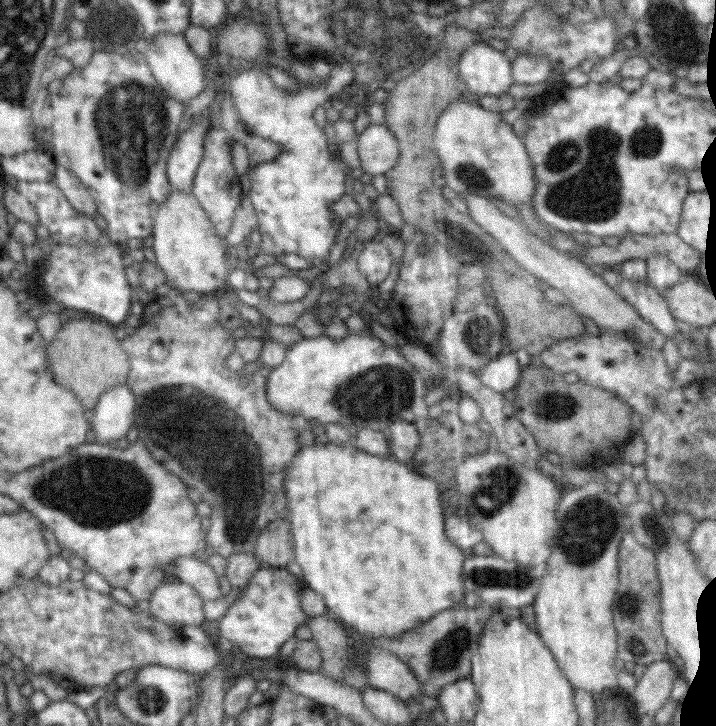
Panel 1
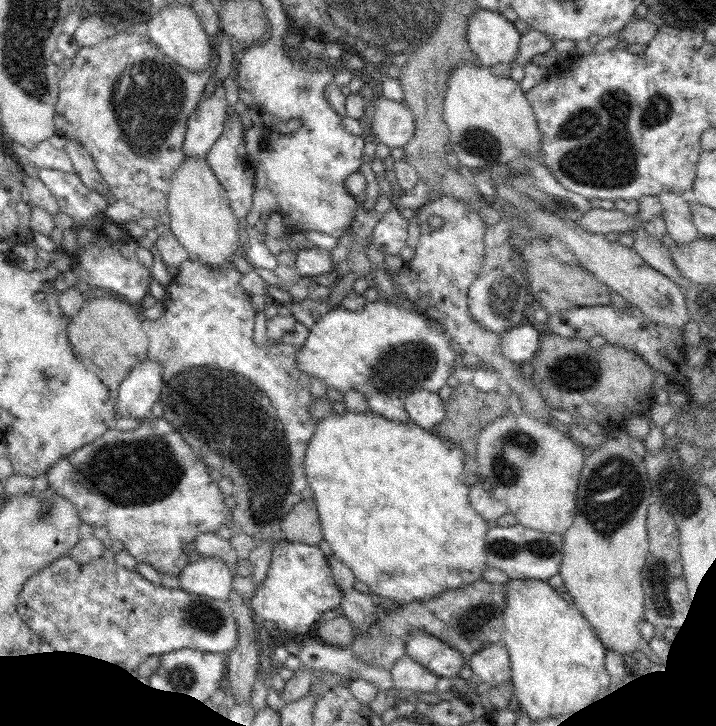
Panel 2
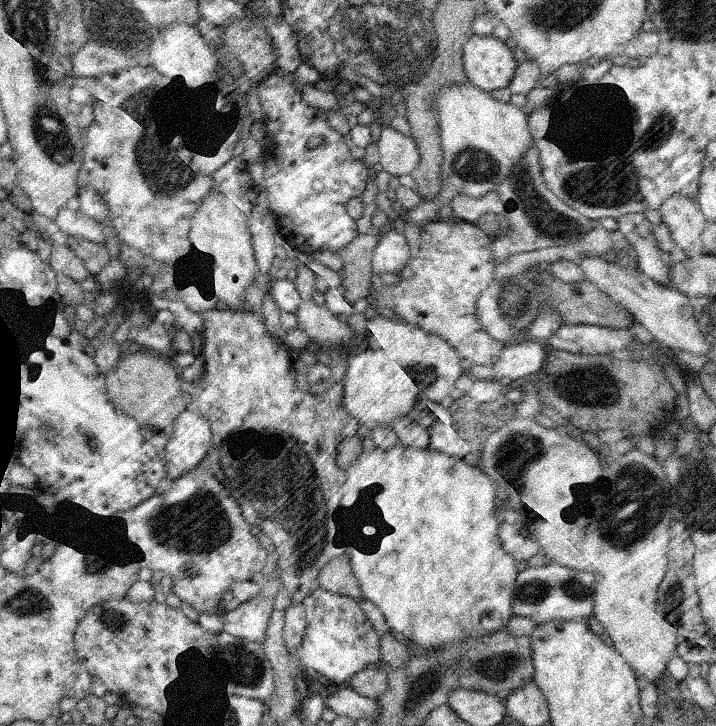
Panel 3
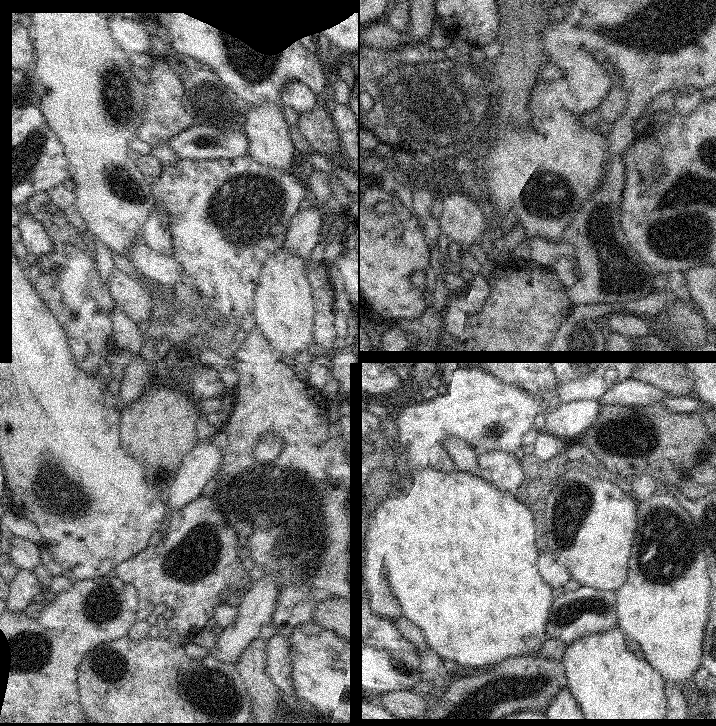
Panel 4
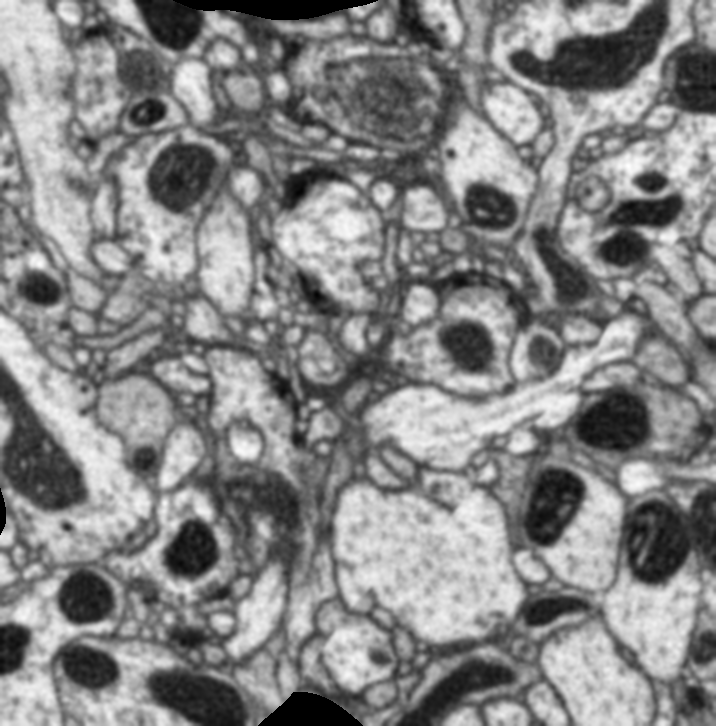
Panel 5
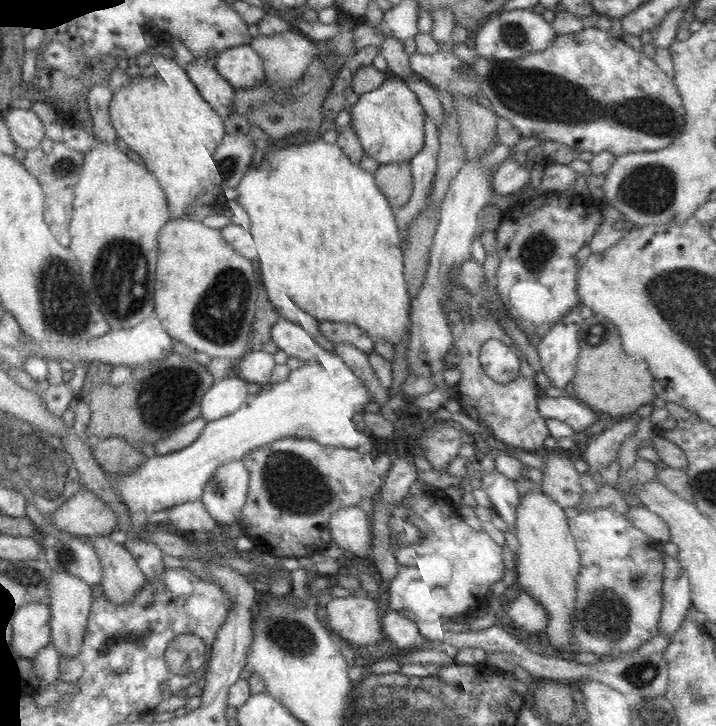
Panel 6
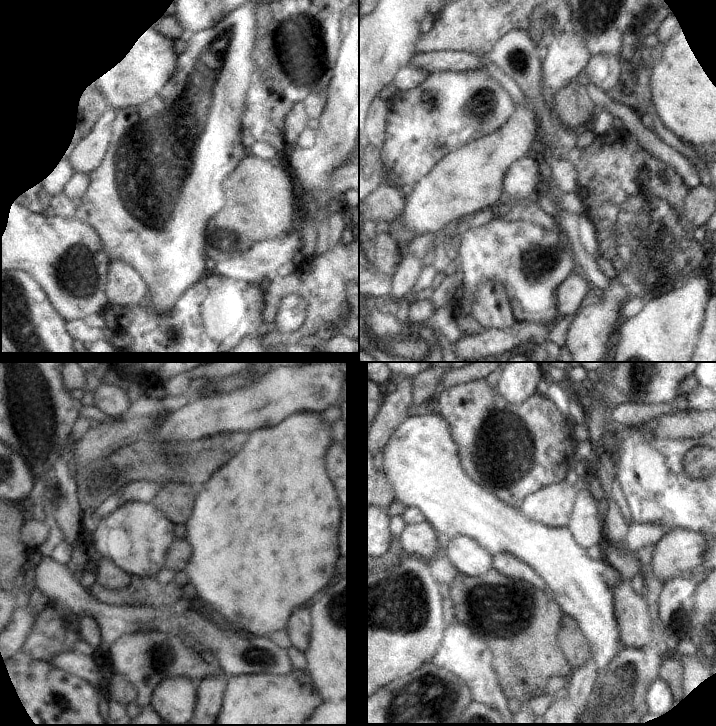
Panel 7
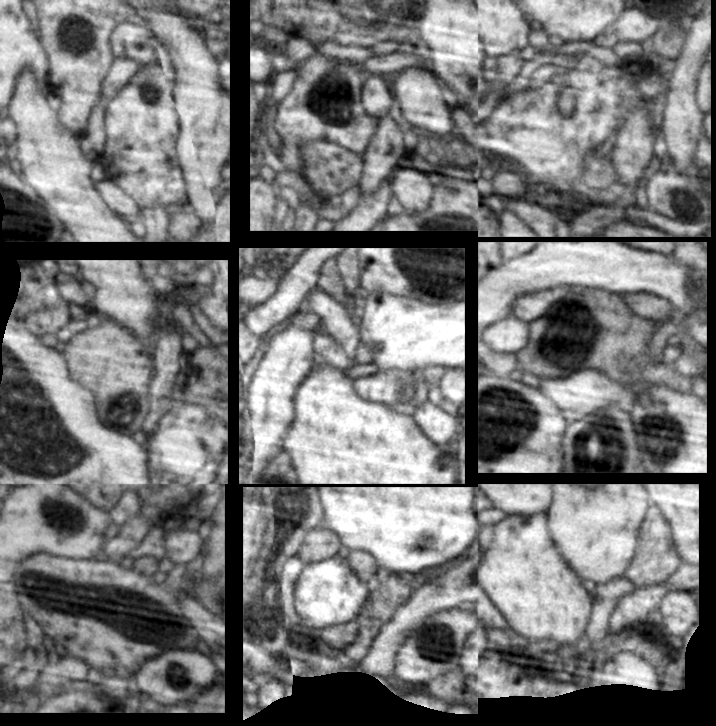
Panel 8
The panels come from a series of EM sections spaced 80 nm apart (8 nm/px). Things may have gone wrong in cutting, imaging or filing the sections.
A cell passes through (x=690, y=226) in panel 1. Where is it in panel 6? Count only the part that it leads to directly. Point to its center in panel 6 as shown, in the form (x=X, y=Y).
(x=30, y=622)

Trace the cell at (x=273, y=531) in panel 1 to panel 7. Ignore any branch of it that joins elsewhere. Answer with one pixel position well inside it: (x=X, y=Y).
(x=175, y=500)

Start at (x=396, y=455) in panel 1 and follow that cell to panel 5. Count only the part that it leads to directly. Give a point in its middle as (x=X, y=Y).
(x=454, y=491)

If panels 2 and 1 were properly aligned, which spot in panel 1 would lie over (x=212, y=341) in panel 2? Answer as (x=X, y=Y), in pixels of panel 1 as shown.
(x=191, y=362)

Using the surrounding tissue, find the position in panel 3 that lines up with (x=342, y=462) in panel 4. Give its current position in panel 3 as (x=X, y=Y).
(x=321, y=421)

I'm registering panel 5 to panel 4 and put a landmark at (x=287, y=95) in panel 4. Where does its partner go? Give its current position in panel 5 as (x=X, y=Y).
(x=215, y=61)

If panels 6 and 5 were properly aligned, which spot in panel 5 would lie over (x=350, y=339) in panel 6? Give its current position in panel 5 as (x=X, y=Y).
(x=391, y=470)

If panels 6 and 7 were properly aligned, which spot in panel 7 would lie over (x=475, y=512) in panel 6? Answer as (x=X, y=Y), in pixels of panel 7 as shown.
(x=446, y=270)

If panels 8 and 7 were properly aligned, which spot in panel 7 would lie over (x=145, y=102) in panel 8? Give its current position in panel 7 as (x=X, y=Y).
(x=475, y=98)

